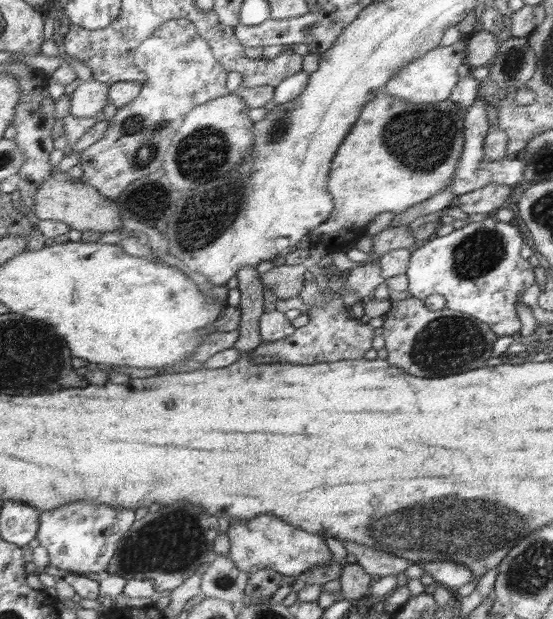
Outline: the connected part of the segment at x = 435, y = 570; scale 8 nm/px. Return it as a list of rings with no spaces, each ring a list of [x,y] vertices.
[[[421,561],[419,565],[425,570],[425,573],[434,578],[435,583],[454,592],[459,587],[463,587],[465,583],[471,583],[471,580],[473,580],[474,573],[466,565],[454,561]]]

